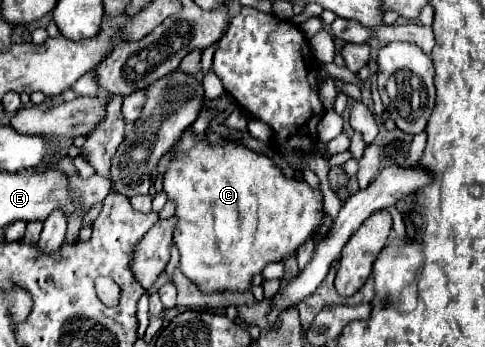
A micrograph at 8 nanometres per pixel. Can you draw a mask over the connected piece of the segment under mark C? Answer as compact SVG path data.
M192 126L184 130L176 154L166 168L164 192L168 200L176 204L174 246L180 252L180 270L206 294L250 290L252 278L260 274L266 264L296 254L298 246L316 232L324 216L322 192L318 188L312 190L304 180L286 178L268 156L256 154L242 144L230 140L210 144L208 136L194 136Z

